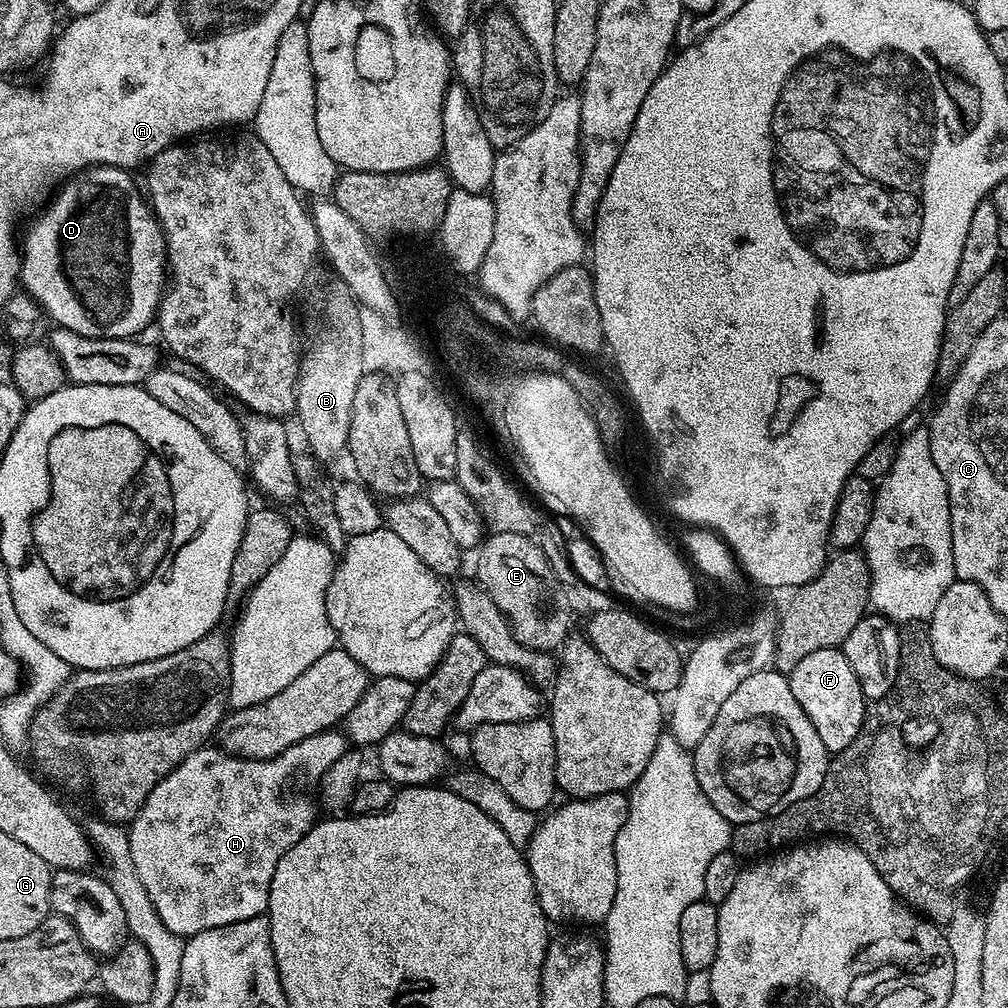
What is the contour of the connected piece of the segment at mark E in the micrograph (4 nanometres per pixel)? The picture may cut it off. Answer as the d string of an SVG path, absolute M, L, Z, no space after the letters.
M497 532L481 543L478 555L475 583L502 610L514 630L514 638L536 652L552 654L563 649L573 631L572 600L568 597L569 589L550 570L539 543L532 536Z

